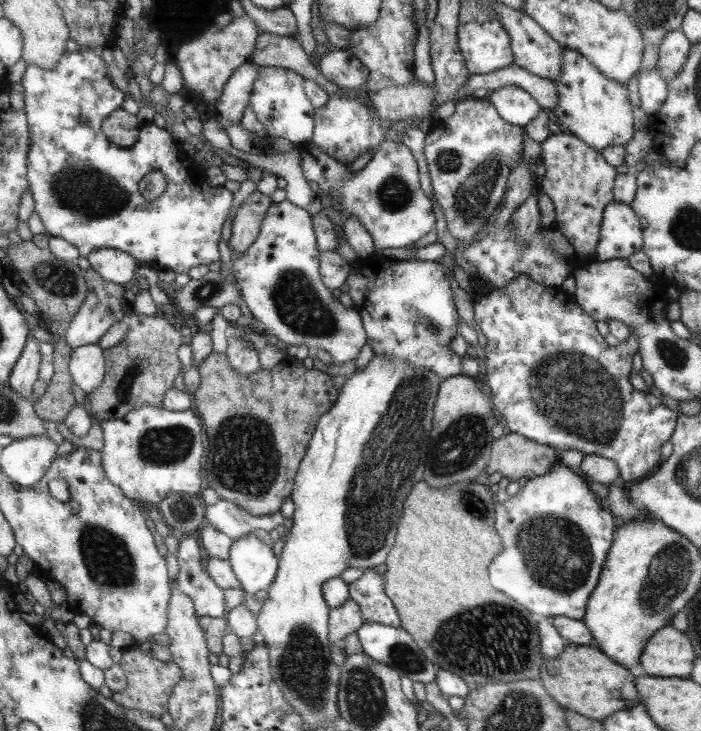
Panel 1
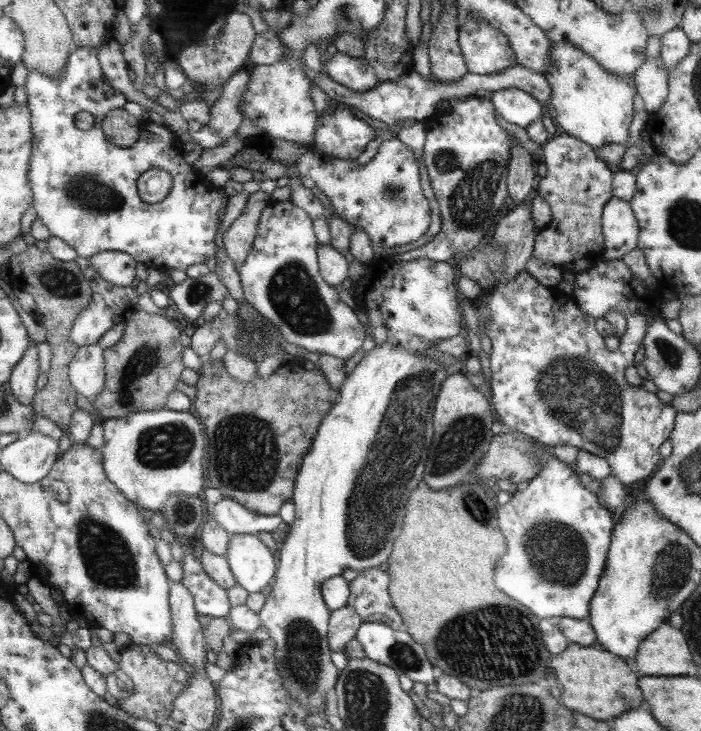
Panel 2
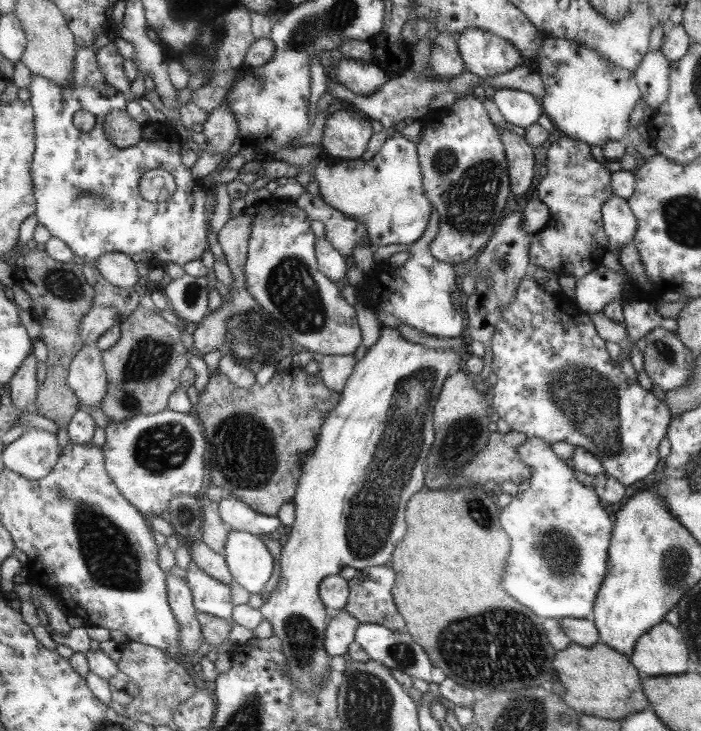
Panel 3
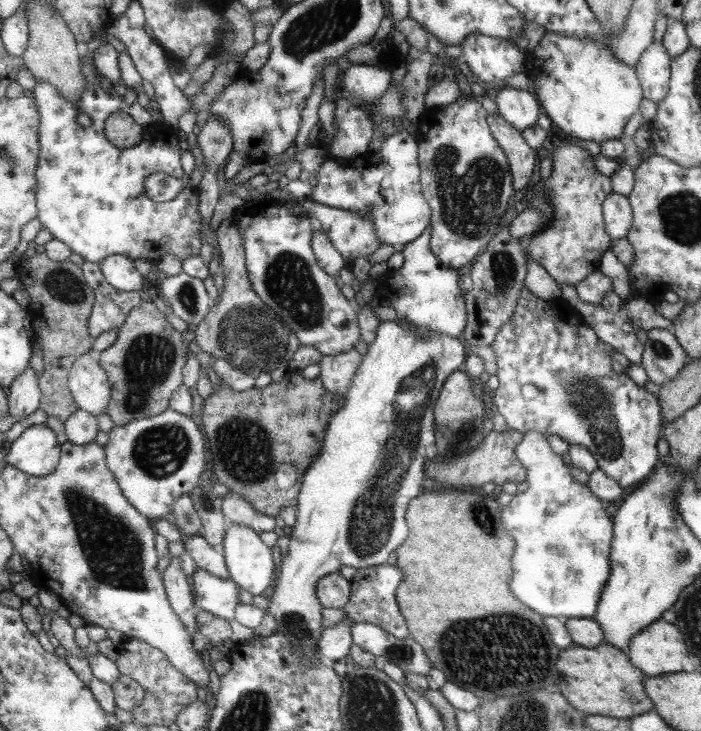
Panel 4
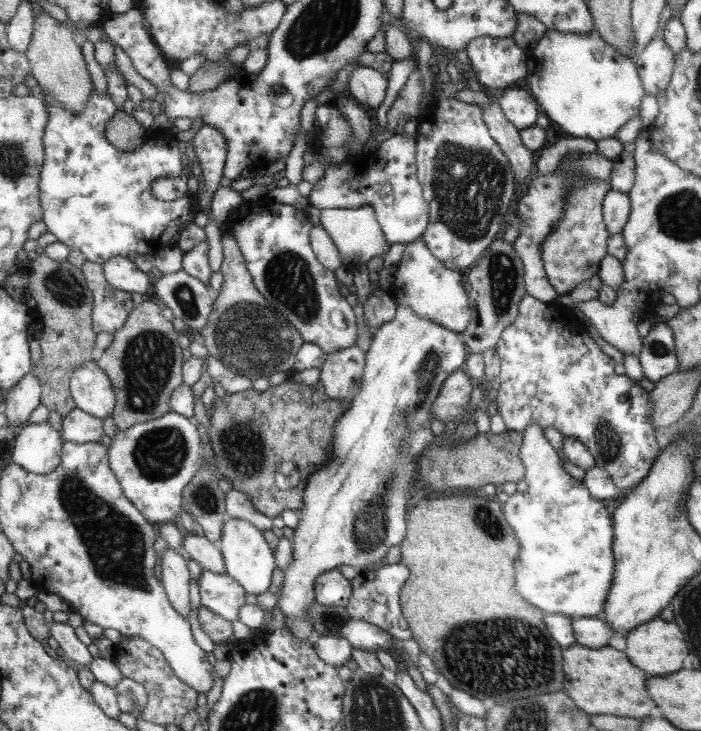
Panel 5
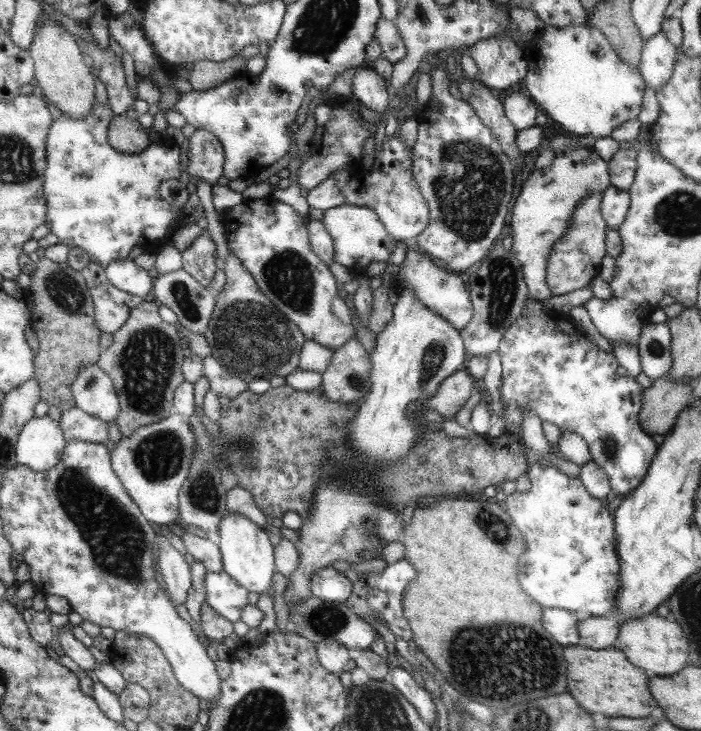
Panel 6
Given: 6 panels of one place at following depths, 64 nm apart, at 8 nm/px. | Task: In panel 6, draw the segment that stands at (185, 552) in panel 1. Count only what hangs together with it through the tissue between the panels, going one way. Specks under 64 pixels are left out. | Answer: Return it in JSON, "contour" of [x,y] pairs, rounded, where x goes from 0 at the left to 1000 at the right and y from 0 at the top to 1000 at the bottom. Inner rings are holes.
{"contour":[[[294,782],[294,822],[314,843],[322,844],[330,852],[344,848],[354,830],[354,807],[347,804],[322,782]]]}

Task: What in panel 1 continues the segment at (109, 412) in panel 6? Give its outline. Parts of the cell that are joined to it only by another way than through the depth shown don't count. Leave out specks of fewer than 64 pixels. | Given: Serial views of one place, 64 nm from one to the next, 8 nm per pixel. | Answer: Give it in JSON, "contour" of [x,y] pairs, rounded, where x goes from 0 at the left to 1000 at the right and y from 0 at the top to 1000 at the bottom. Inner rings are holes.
{"contour":[[[123,471],[104,479],[98,495],[104,525],[128,539],[147,524],[150,516],[150,487],[138,471]]]}

